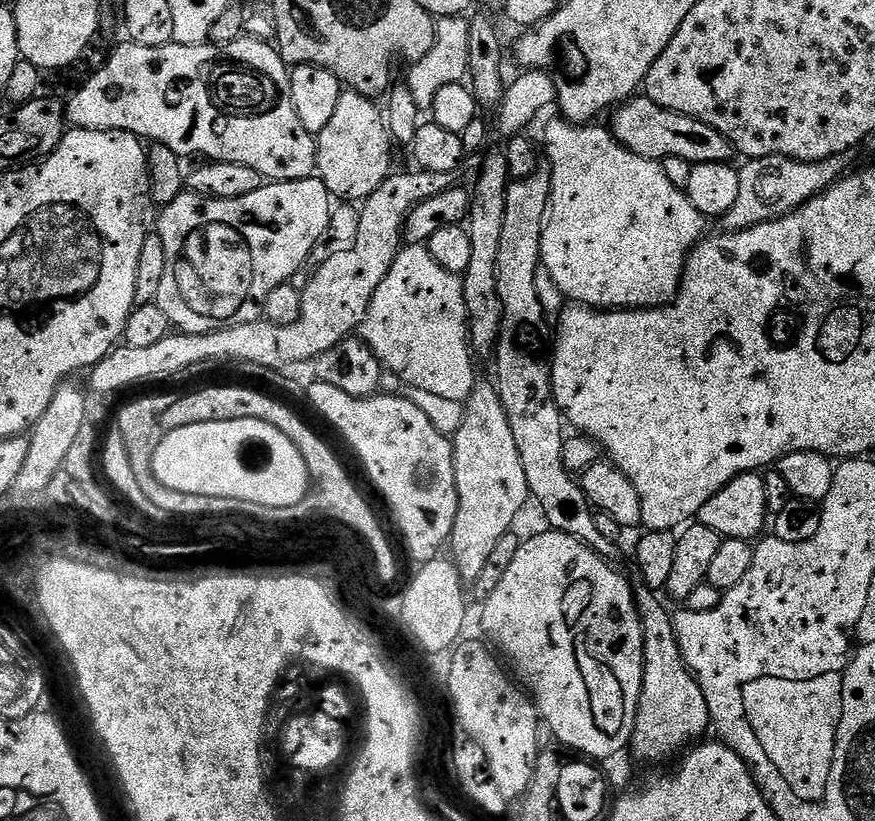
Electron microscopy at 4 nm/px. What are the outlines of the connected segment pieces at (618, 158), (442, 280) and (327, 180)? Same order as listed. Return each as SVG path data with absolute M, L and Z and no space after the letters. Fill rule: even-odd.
M555 119L545 126L544 144L542 140L543 151L544 148L548 151L546 164L552 174L552 197L548 203L548 218L545 220L542 230L542 250L540 251L540 263L546 271L547 277L553 280L562 296L576 306L597 310L647 310L671 305L682 287L684 266L688 263L688 254L702 239L702 233L700 233L702 218L698 214L698 210L694 210L687 191L674 186L674 182L670 182L670 178L666 178L666 170L661 161L647 160L634 154L626 146L622 146L607 127L592 128L596 126L591 123L574 124L571 120Z
M408 244L401 249L390 268L390 274L375 291L370 310L358 330L361 340L378 357L381 365L399 378L401 385L418 387L436 397L463 402L476 389L478 377L476 368L472 365L473 353L468 338L468 310L463 279L457 273L439 266L425 245Z
M341 91L338 107L335 108L326 130L318 133L316 171L319 180L328 187L337 201L367 200L393 171L394 141L388 130L385 113L381 109L379 112L376 104L375 99L357 92Z

